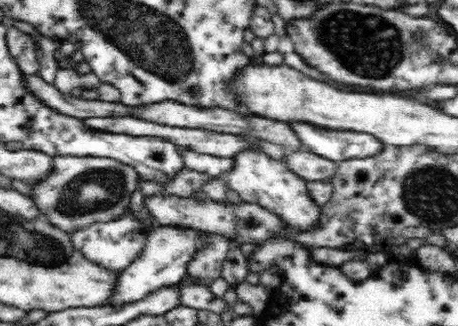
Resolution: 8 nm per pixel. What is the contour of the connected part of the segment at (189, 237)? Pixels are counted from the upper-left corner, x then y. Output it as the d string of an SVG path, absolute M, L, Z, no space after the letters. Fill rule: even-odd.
M159 226L150 236L142 255L119 274L115 281L115 289L109 299L103 303L103 307L131 306L131 303L142 302L153 291L179 284L185 279L187 263L200 247L207 247L207 239L204 239L204 235L196 235L195 230Z

